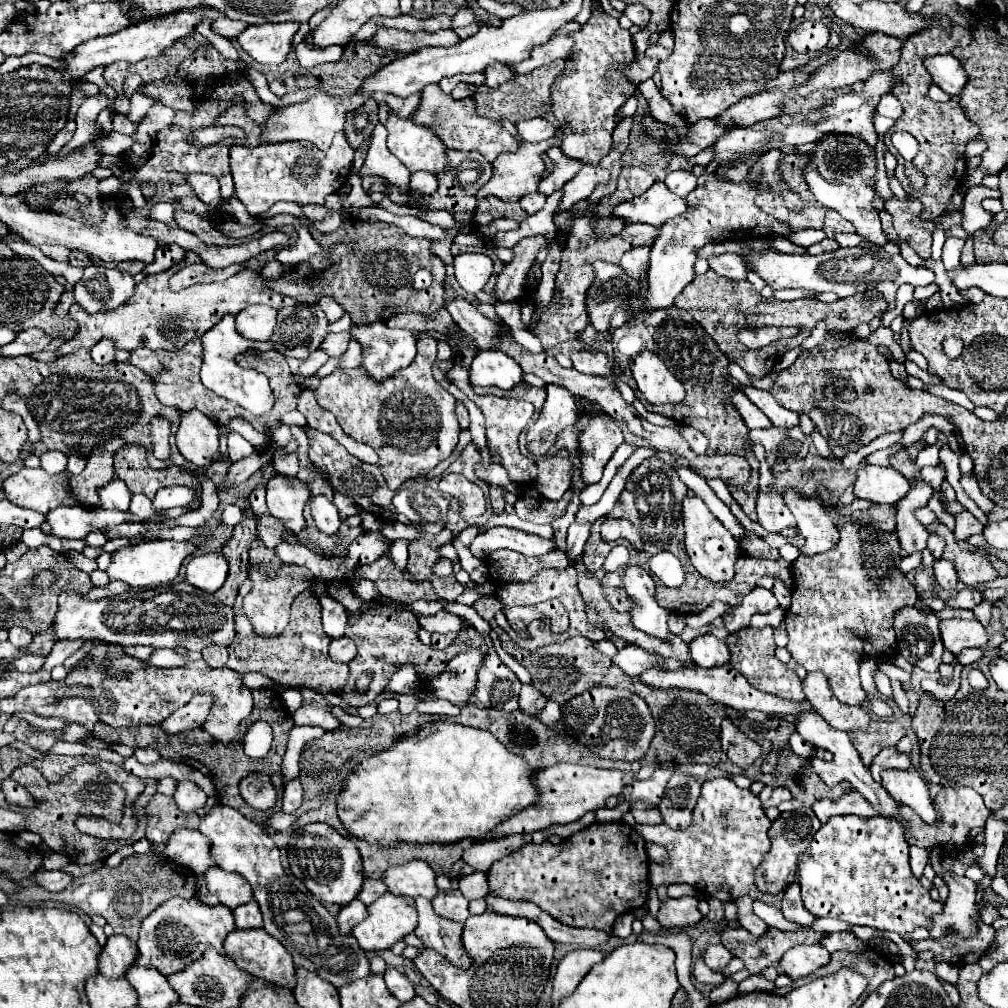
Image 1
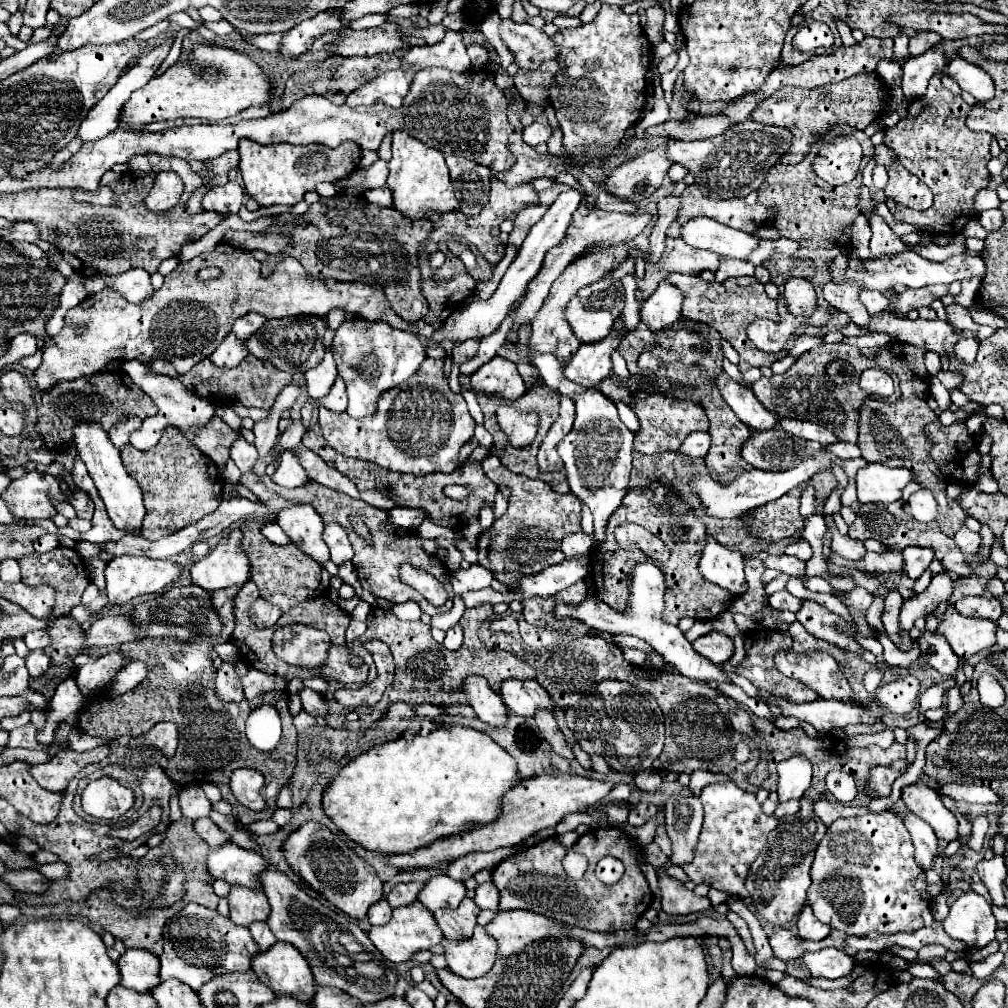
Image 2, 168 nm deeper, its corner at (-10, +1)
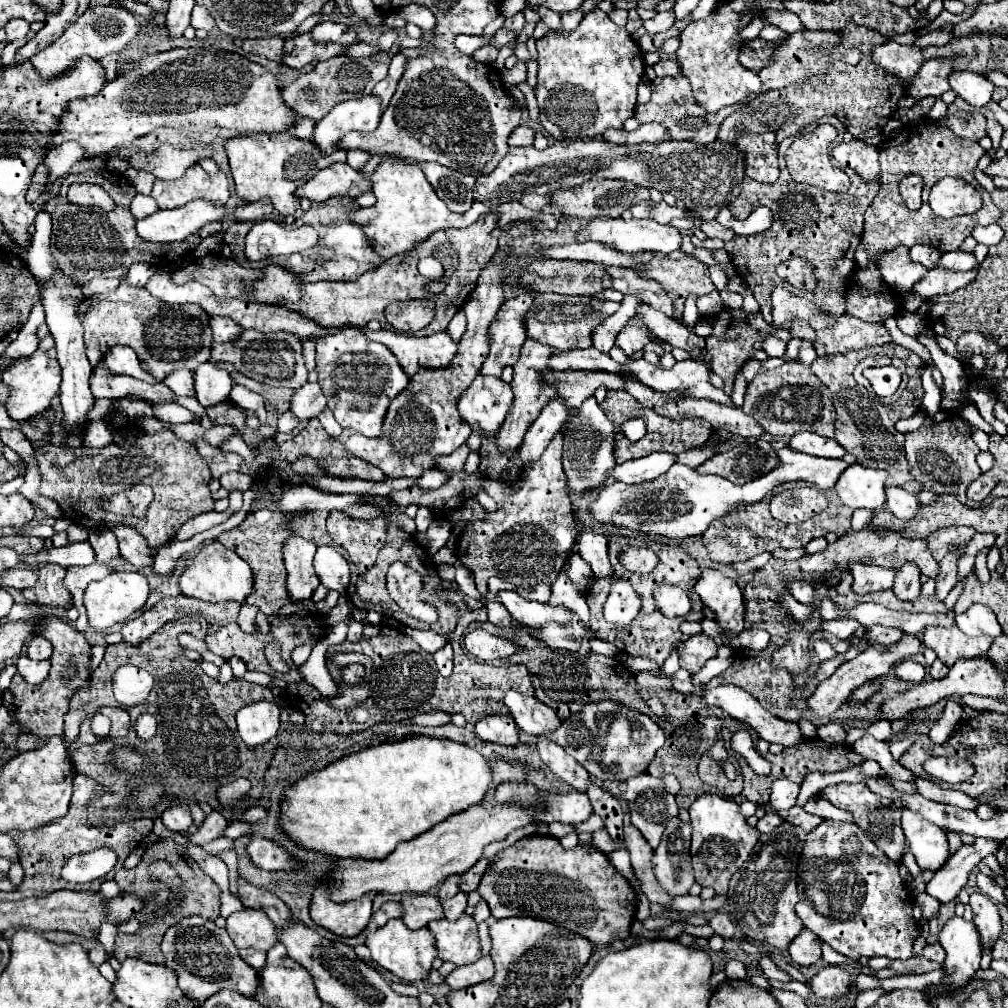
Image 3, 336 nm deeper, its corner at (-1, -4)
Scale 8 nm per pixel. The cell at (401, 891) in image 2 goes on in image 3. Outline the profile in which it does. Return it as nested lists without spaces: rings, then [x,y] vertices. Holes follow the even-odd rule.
[[[420,894],[420,896],[402,896],[402,910],[404,910],[404,924],[408,928],[422,928],[428,926],[432,920],[444,918],[442,904],[434,900],[434,896]]]

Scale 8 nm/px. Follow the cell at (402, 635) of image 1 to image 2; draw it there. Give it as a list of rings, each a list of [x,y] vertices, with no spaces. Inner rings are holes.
[[[371,609],[369,611],[367,631],[363,635],[363,641],[369,641],[369,639],[379,639],[379,641],[389,645],[393,659],[395,659],[395,665],[397,665],[395,667],[395,681],[385,689],[385,693],[383,693],[383,697],[377,705],[355,709],[361,715],[361,719],[357,723],[343,721],[343,717],[349,709],[345,709],[331,695],[325,695],[325,699],[329,701],[329,709],[331,709],[331,715],[327,717],[327,723],[331,727],[347,727],[347,729],[369,727],[377,719],[381,719],[387,705],[395,703],[395,701],[403,701],[403,703],[409,703],[409,705],[417,705],[417,703],[433,703],[433,705],[467,703],[465,695],[461,693],[461,685],[463,685],[465,677],[475,675],[475,673],[487,677],[487,681],[491,683],[491,689],[497,691],[497,693],[499,693],[501,683],[505,681],[505,675],[535,675],[535,669],[531,665],[527,665],[523,659],[515,657],[509,651],[495,649],[495,681],[493,681],[491,679],[493,677],[491,651],[487,651],[487,647],[483,647],[483,643],[479,643],[479,647],[469,645],[469,647],[461,647],[457,651],[449,651],[431,637],[431,626],[429,624],[422,621],[400,621],[391,611],[385,611],[385,609]]]

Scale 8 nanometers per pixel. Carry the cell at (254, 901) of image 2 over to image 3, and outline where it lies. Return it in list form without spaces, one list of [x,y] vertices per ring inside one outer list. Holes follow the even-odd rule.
[[[240,910],[226,918],[226,930],[236,948],[254,948],[268,952],[276,942],[276,926],[262,910]]]

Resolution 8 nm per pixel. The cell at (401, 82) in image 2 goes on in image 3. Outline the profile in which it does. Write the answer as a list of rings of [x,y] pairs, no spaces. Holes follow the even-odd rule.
[[[364,96],[364,100],[348,100],[332,108],[328,116],[316,122],[314,140],[320,152],[332,154],[338,150],[340,140],[352,132],[372,132],[380,124],[380,100],[374,96]]]

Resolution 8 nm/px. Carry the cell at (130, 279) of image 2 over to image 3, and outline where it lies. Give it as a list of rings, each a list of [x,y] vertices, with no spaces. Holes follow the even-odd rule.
[[[132,264],[126,280],[134,286],[146,286],[146,282],[150,280],[150,276],[154,272],[156,272],[156,266],[152,266],[152,264]]]

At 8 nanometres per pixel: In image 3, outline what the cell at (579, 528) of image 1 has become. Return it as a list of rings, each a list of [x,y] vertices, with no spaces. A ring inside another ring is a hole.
[[[538,584],[538,586],[534,587],[532,590],[532,595],[529,594],[528,590],[525,590],[526,598],[532,598],[532,600],[546,603],[546,600],[550,598],[550,586],[546,586],[546,584]]]

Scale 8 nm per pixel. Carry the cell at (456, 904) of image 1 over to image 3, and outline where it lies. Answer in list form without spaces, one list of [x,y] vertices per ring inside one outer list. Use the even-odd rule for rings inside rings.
[[[464,914],[460,920],[454,922],[448,922],[446,918],[436,920],[428,924],[428,930],[434,934],[434,946],[440,960],[462,966],[472,964],[480,958],[478,924],[472,916]]]

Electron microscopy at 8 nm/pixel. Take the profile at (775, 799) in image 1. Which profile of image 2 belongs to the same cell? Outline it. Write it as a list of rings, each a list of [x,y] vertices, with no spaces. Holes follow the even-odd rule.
[[[793,755],[777,765],[779,801],[801,799],[811,785],[811,761],[803,755]]]

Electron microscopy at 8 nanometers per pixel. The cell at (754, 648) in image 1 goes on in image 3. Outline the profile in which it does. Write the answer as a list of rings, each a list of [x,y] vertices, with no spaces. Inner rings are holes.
[[[774,636],[770,640],[770,646],[762,652],[756,652],[756,650],[738,650],[734,654],[734,664],[722,672],[718,678],[710,680],[708,684],[714,684],[714,686],[720,686],[720,684],[734,684],[734,686],[740,686],[742,690],[746,690],[748,694],[756,696],[756,700],[768,710],[772,712],[774,716],[782,718],[782,720],[794,720],[798,722],[800,720],[800,710],[790,704],[790,696],[792,696],[792,676],[784,670],[776,670],[770,666],[770,660],[772,660],[772,654],[782,646],[782,640],[778,636]]]

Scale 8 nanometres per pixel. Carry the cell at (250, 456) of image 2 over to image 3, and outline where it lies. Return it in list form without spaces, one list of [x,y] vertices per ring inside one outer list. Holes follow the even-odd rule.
[[[230,472],[230,474],[224,474],[220,478],[220,484],[222,488],[226,488],[228,492],[234,492],[234,490],[248,490],[250,484],[252,484],[252,478],[246,476],[246,474],[240,474],[240,472]]]

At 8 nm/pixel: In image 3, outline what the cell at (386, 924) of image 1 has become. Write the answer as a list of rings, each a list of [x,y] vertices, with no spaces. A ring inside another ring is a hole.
[[[390,920],[388,924],[380,926],[374,932],[366,934],[366,946],[370,948],[370,958],[386,968],[388,972],[396,974],[402,982],[414,984],[428,978],[428,972],[432,968],[432,962],[436,958],[436,950],[432,944],[432,934],[428,928],[410,930],[402,920]]]

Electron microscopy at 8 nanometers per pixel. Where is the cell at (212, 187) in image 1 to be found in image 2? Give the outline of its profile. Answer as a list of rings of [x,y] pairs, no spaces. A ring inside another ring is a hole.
[[[225,183],[219,187],[211,187],[205,197],[203,197],[203,209],[205,211],[223,211],[223,215],[231,215],[237,213],[239,207],[243,205],[243,189],[239,183]]]

